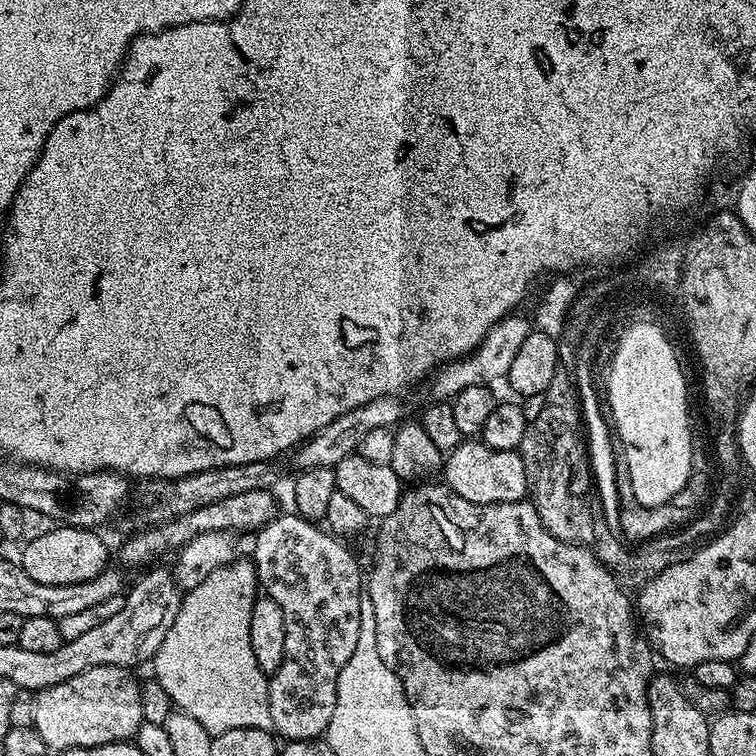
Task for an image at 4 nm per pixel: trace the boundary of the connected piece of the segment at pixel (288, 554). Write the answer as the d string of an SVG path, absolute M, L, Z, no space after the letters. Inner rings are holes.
M278 514L270 521L265 528L255 533L256 545L252 548L250 563L256 568L256 582L262 589L263 595L274 598L278 602L278 607L282 609L282 618L286 618L286 650L282 658L282 666L271 673L268 681L268 697L270 698L270 718L272 719L271 731L277 737L285 741L290 740L318 740L327 733L330 726L330 718L334 718L334 706L338 702L338 674L342 674L342 666L350 662L350 654L354 654L354 646L358 646L358 626L360 625L360 611L362 610L362 572L360 576L360 564L356 561L356 556L347 548L347 543L341 542L331 531L320 529L319 523L304 520L295 514Z

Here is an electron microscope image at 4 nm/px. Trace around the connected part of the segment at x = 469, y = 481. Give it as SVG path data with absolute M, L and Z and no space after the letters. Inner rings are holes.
M476 438L461 439L459 446L447 453L444 464L443 483L448 485L448 491L466 498L466 502L493 504L494 502L518 502L528 496L526 482L526 466L522 466L519 451L492 449Z

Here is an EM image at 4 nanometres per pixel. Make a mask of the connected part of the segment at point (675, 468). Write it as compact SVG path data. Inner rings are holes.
M632 328L632 332L624 335L623 342L618 342L616 361L608 364L606 370L606 408L615 435L624 444L634 498L642 506L671 504L694 471L688 428L684 428L684 384L680 384L672 351L660 340L656 328Z

